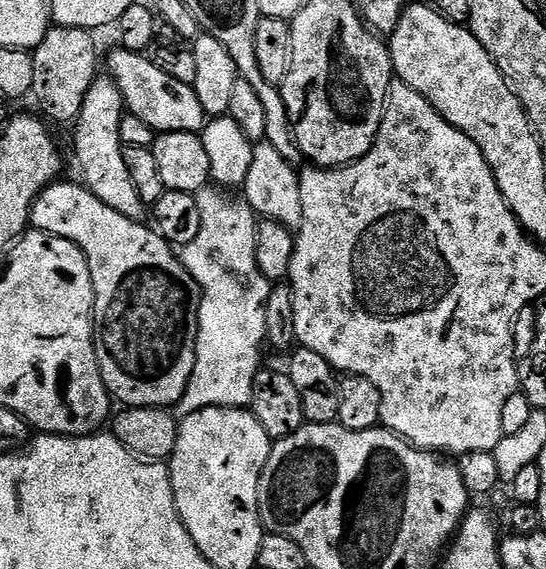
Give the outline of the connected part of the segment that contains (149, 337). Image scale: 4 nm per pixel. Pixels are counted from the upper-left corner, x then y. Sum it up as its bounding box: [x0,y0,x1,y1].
[32,181,199,408]

